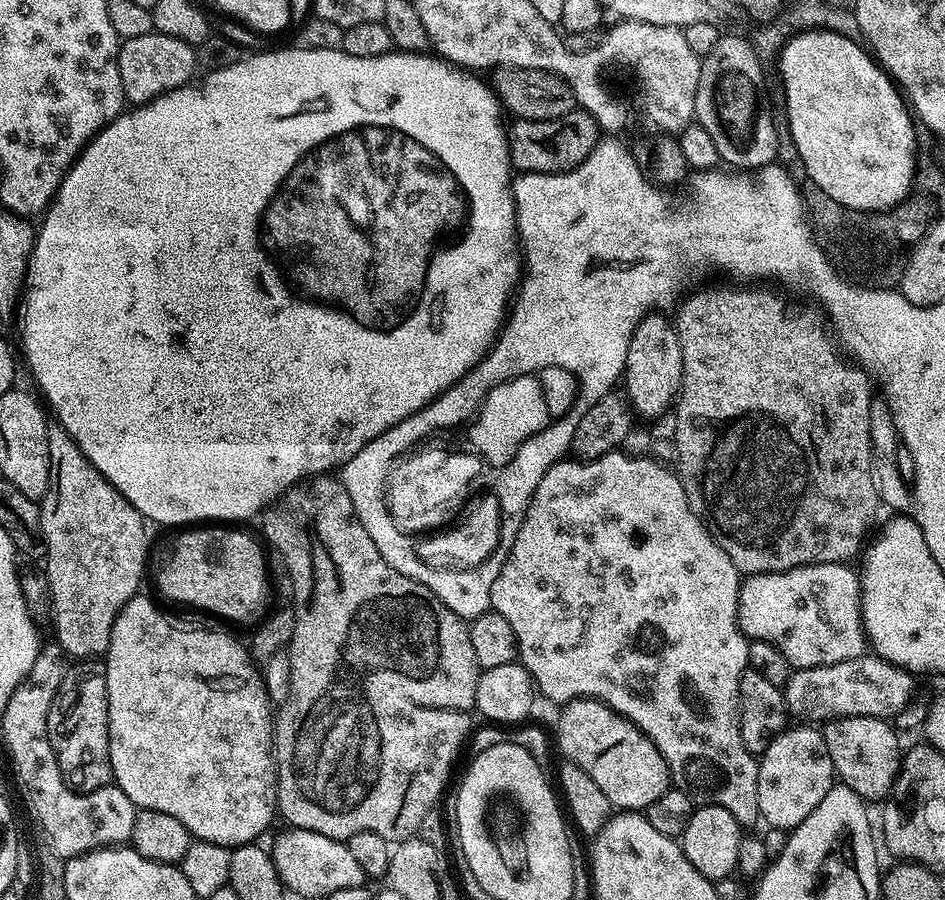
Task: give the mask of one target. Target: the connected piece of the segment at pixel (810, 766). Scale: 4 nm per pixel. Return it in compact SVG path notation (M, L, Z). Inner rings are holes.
M816 726L800 727L804 728L789 727L781 732L758 760L758 810L768 828L797 828L834 783L823 731Z

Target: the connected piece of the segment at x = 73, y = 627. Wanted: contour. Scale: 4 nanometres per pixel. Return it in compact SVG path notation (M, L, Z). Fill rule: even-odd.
M50 416L46 418L46 422L49 478L47 492L40 501L40 533L45 545L44 562L46 562L46 570L44 570L44 577L48 582L50 605L52 604L54 612L56 636L59 644L72 656L103 655L109 646L109 638L117 614L124 608L126 602L137 595L139 591L138 586L142 580L144 566L148 558L148 532L146 530L148 526L140 511L89 462L85 454L81 452L81 448L70 438L69 432L62 426L60 420Z

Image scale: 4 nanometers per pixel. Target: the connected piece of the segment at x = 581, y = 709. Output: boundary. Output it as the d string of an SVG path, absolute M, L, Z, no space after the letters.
M581 698L567 701L560 712L560 721L556 724L556 740L565 752L567 759L578 765L590 778L594 778L602 794L612 803L616 810L646 810L654 798L668 791L671 776L668 764L661 752L636 724L625 718L620 712L593 698Z

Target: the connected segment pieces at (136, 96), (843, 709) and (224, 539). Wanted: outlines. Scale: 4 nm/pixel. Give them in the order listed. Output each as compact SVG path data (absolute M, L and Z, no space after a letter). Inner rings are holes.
M155 30L142 34L142 38L130 38L120 45L118 70L122 74L124 99L133 105L151 104L175 88L189 83L192 71L197 71L196 48L178 38L170 38Z
M865 654L858 660L847 660L830 666L817 668L797 668L791 673L782 691L784 700L788 703L788 711L793 717L801 716L804 722L827 722L841 720L843 716L878 716L893 718L904 707L909 707L908 699L912 696L913 673L906 672L887 660L880 659L875 654Z
M192 526L181 531L184 533L173 542L172 549L156 576L156 584L160 587L161 594L176 604L189 604L192 608L213 612L214 615L221 616L224 620L233 620L236 624L259 621L265 611L264 603L268 600L268 568L264 565L261 541L256 541L254 537L247 536L236 528L239 527Z

